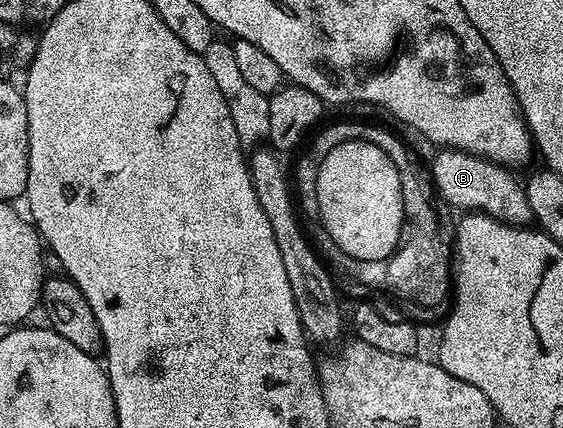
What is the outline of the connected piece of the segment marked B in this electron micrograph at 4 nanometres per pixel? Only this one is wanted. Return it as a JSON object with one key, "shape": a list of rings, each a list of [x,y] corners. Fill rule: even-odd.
{"shape":[[[440,148],[430,163],[430,173],[439,201],[457,206],[460,212],[479,212],[497,218],[511,226],[528,226],[533,221],[530,200],[526,200],[524,182],[516,179],[511,169],[499,166],[477,154],[465,150]]]}

